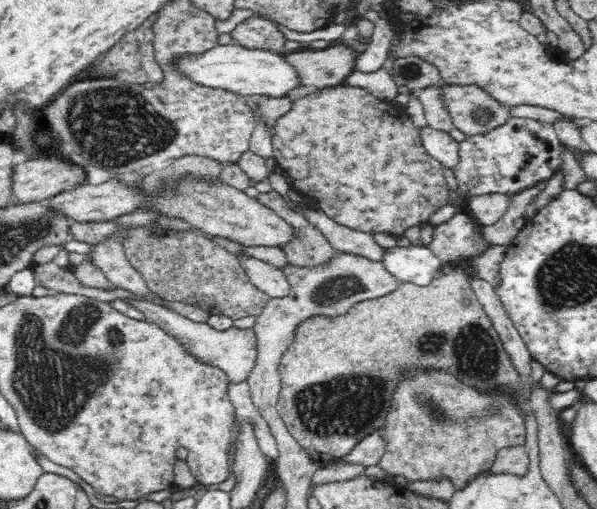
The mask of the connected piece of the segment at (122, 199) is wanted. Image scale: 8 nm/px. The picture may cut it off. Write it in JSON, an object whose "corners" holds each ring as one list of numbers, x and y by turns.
{"corners":[[182,173,171,183,166,183,157,191,148,191,144,183,124,177,110,177,106,182,92,185,84,184,72,190,52,197,50,205,76,222,102,223,112,219,138,212,150,210,158,217,184,220,188,226,200,230,210,238,223,238,235,242,236,246,282,246,291,239,291,228,274,213,255,198,250,198,245,191,232,188,223,183,218,176,212,178,196,173]]}

